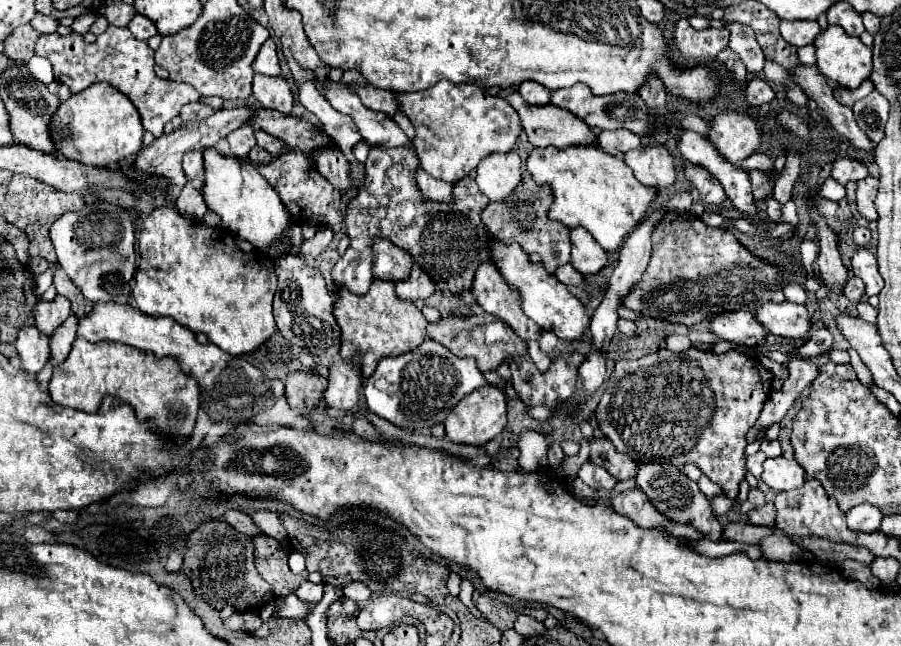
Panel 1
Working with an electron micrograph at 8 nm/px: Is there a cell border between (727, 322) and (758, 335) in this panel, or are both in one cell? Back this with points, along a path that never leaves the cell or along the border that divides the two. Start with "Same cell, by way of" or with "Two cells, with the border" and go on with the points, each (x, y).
Same cell, by way of (750, 330)

